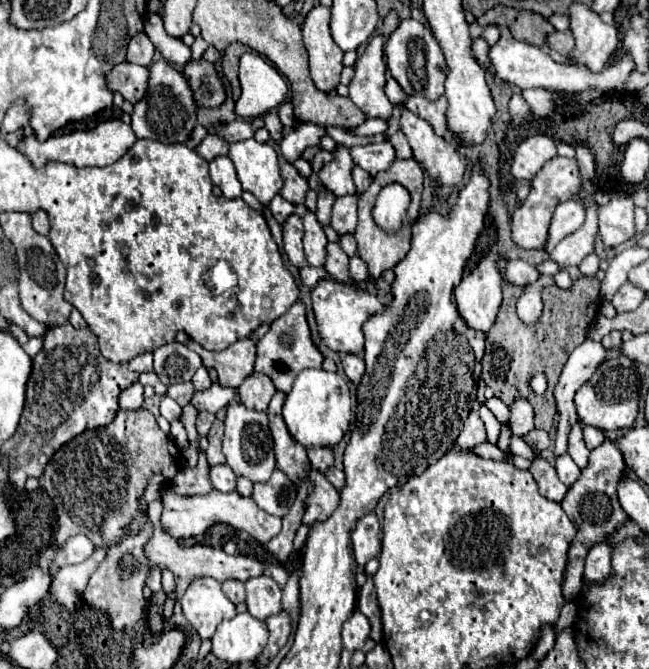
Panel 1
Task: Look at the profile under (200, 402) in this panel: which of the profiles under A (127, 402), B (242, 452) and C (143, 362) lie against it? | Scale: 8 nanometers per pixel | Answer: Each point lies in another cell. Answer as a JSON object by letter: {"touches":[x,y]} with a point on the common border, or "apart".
{"A":"apart","B":{"touches":[227,404]},"C":"apart"}

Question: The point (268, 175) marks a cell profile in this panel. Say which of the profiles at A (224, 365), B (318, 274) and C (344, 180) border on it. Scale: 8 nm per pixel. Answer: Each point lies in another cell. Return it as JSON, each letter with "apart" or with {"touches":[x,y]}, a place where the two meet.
{"A":"apart","B":"apart","C":"apart"}

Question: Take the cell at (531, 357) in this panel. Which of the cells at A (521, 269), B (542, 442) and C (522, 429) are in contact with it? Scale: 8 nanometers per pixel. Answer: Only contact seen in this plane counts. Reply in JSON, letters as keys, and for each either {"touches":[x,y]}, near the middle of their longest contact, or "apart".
{"A":{"touches":[512,283]},"B":{"touches":[541,428]},"C":{"touches":[531,407]}}

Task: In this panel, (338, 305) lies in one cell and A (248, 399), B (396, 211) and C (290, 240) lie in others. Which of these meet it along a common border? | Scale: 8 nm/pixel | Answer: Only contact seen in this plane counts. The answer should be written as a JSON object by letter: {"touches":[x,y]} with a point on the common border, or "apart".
{"A":"apart","B":"apart","C":"apart"}

